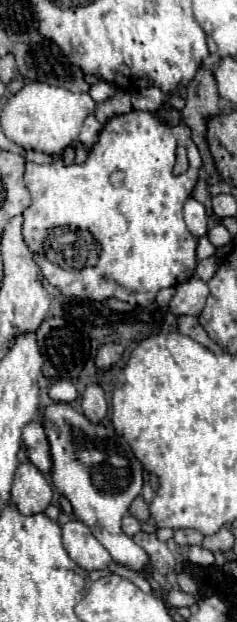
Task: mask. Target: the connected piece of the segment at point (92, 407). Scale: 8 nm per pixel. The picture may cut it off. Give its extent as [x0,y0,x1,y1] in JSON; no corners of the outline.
[82,384,108,422]

